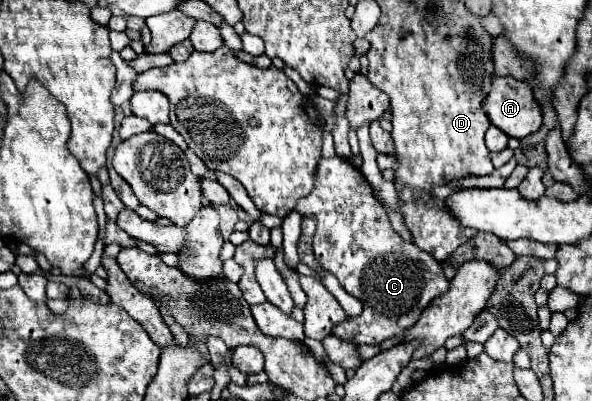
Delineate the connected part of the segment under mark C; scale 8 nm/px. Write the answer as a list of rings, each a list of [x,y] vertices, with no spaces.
[[[321,159],[317,181],[311,195],[299,199],[295,207],[301,215],[313,215],[317,221],[317,231],[313,235],[313,251],[317,263],[331,271],[343,285],[343,289],[363,303],[363,313],[349,317],[345,323],[333,327],[333,335],[357,345],[381,345],[385,339],[401,333],[403,329],[417,323],[421,311],[439,295],[449,291],[449,281],[443,275],[441,265],[433,255],[421,251],[417,245],[405,241],[389,223],[387,213],[373,195],[371,185],[347,159]]]

